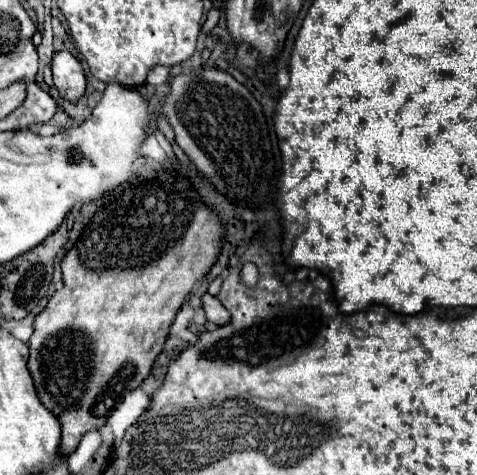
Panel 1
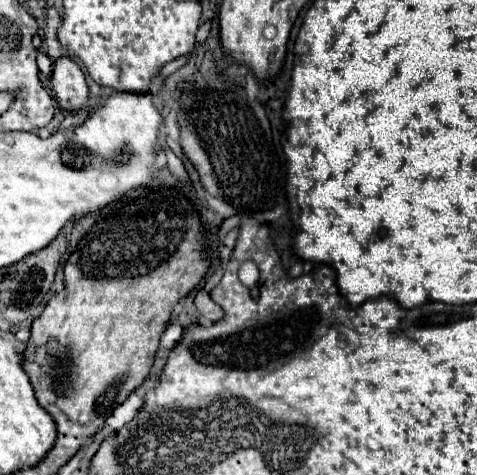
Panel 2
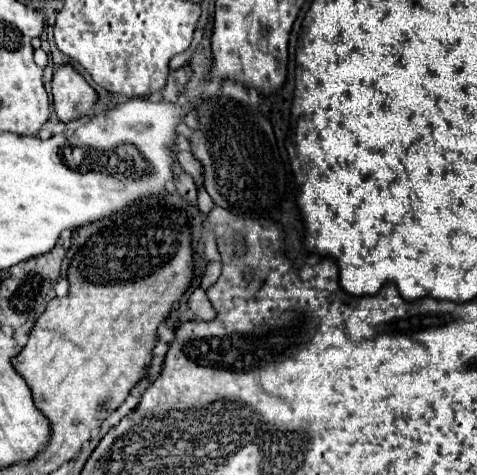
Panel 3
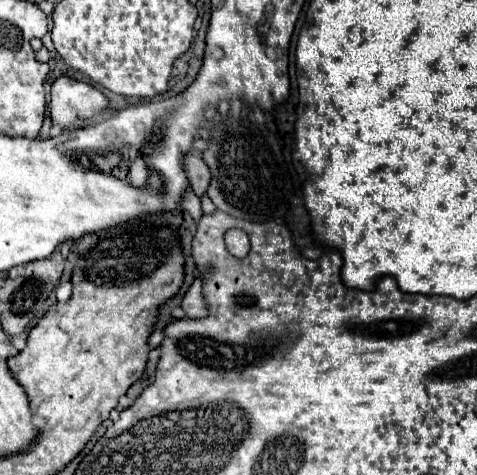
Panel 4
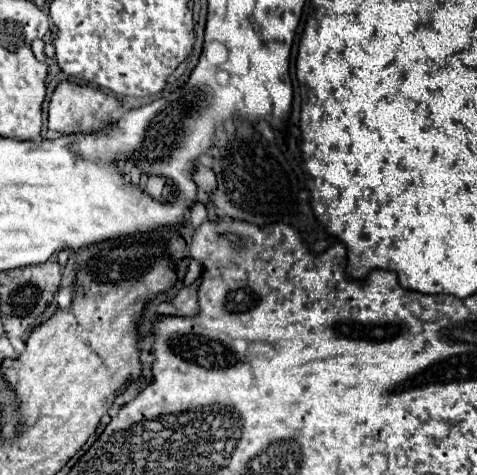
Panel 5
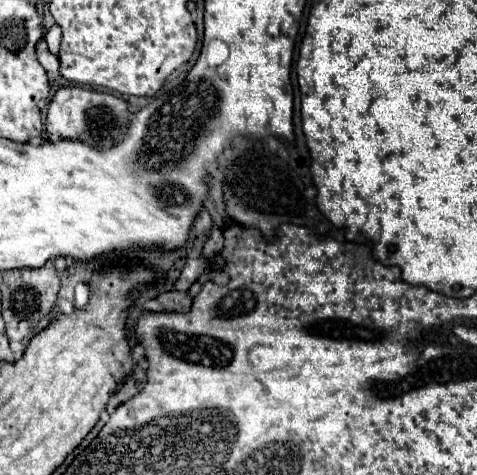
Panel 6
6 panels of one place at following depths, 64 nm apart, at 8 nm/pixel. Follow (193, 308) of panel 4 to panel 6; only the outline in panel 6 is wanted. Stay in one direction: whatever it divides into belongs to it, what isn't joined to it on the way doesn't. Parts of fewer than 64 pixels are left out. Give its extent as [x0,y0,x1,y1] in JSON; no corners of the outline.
[156,292,192,312]

